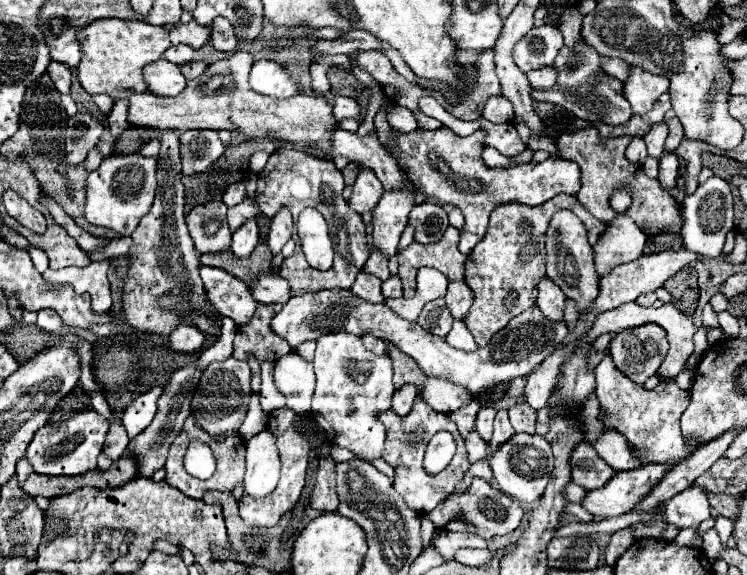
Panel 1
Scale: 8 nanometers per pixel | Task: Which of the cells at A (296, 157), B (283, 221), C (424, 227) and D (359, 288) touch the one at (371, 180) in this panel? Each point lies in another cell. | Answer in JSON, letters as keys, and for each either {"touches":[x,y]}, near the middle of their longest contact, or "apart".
{"A":{"touches":[352,208]},"B":"apart","C":"apart","D":"apart"}

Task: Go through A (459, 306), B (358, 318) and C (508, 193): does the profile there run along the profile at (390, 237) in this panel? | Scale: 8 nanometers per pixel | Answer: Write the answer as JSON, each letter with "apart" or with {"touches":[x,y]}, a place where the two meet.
{"A":"apart","B":"apart","C":{"touches":[408,176]}}

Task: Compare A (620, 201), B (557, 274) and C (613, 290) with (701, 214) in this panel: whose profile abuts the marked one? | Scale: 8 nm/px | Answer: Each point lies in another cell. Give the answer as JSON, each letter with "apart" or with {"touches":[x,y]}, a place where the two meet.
{"A":"apart","B":"apart","C":{"touches":[692,251]}}

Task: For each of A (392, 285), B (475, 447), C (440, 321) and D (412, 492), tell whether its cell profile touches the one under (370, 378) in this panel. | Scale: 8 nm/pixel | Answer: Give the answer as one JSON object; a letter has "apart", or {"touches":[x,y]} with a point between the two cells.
{"A":"apart","B":"apart","C":"apart","D":{"touches":[384,429]}}

